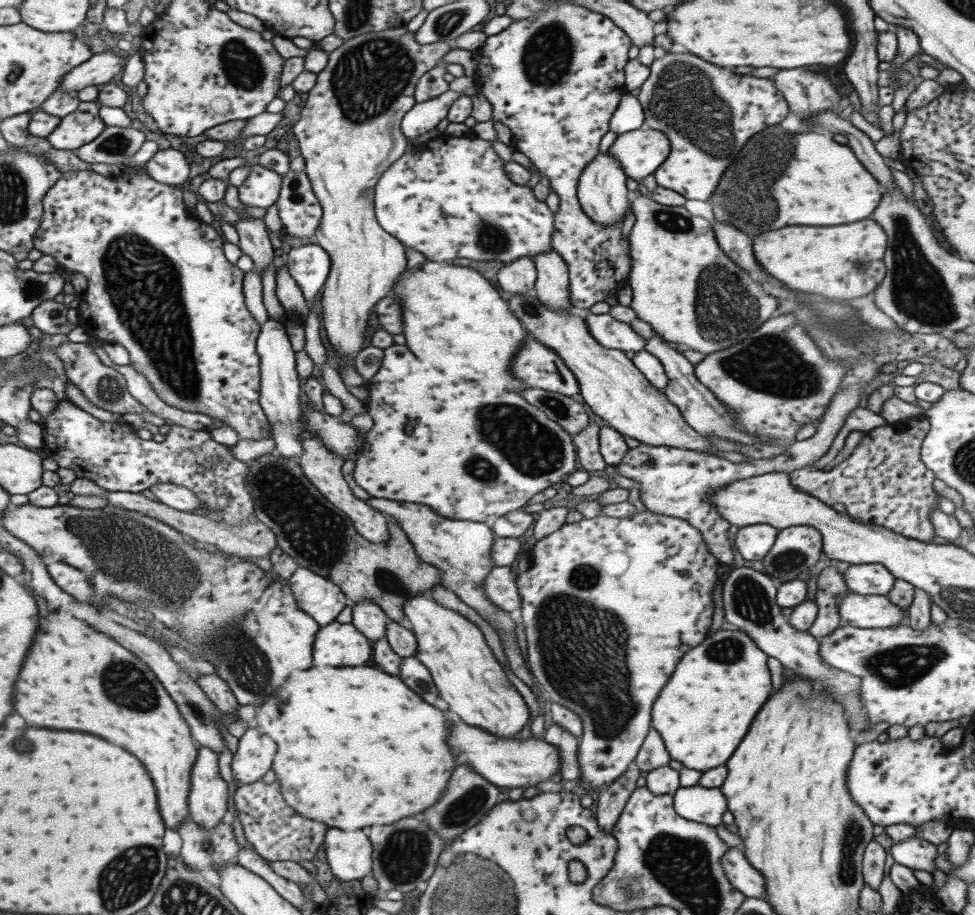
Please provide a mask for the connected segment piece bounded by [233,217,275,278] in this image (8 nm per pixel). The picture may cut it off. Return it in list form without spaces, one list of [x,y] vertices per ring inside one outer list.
[[[247,217],[233,223],[238,234],[238,248],[252,260],[252,270],[261,278],[263,269],[274,260],[269,234],[262,218]]]

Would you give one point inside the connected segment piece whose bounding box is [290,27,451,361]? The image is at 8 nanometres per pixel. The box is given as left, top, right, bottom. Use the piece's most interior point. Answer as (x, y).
(348, 133)

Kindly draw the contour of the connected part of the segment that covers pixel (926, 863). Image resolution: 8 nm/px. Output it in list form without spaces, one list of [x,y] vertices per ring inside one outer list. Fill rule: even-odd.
[[[917,836],[891,845],[891,858],[893,861],[908,869],[919,872],[932,873],[935,870],[937,857],[936,845],[919,839]]]

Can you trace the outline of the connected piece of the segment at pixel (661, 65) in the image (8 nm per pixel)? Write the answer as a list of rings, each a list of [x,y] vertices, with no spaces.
[[[663,53],[657,55],[648,66],[649,76],[639,86],[637,101],[643,110],[642,126],[663,132],[669,139],[667,158],[653,171],[657,185],[675,191],[689,200],[709,200],[721,178],[727,164],[733,160],[733,154],[759,130],[771,124],[779,124],[787,115],[787,104],[783,96],[773,88],[771,80],[737,76],[731,70],[717,68],[695,56],[685,53]]]

